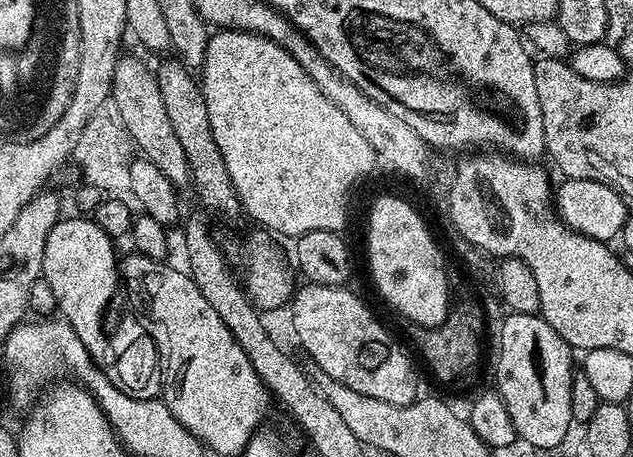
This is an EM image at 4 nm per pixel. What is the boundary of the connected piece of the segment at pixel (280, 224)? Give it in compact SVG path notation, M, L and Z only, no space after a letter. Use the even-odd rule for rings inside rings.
M215 30L208 35L207 49L201 69L201 87L205 106L209 110L209 126L213 130L213 142L217 142L217 150L221 150L221 158L225 160L225 170L229 170L229 178L233 178L233 186L237 190L239 200L243 204L243 212L251 215L256 220L260 229L280 237L291 236L298 238L311 231L331 231L342 233L343 227L347 224L347 195L351 192L351 187L358 182L362 176L367 176L371 172L371 167L377 164L375 152L369 146L369 142L361 135L361 130L345 118L336 104L325 96L322 90L305 74L305 70L293 58L291 52L287 52L277 42L265 38L256 32L240 32L238 30Z

